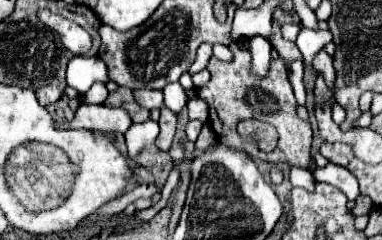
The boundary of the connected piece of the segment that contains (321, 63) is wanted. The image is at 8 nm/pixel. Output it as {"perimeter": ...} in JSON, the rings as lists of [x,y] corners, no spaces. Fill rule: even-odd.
{"perimeter":[[[321,50],[321,52],[315,56],[315,60],[313,60],[313,68],[319,70],[319,72],[323,74],[325,84],[327,84],[331,96],[333,96],[333,94],[335,94],[335,68],[333,68],[333,60],[331,60],[331,56],[329,56],[325,50]]]}

